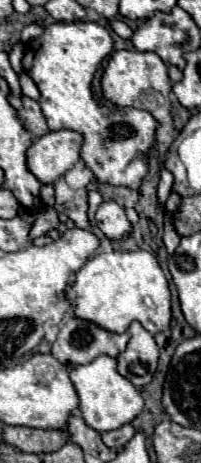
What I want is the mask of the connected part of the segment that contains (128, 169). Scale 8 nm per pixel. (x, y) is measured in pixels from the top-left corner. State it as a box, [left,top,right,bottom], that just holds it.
[23,22,159,188]

